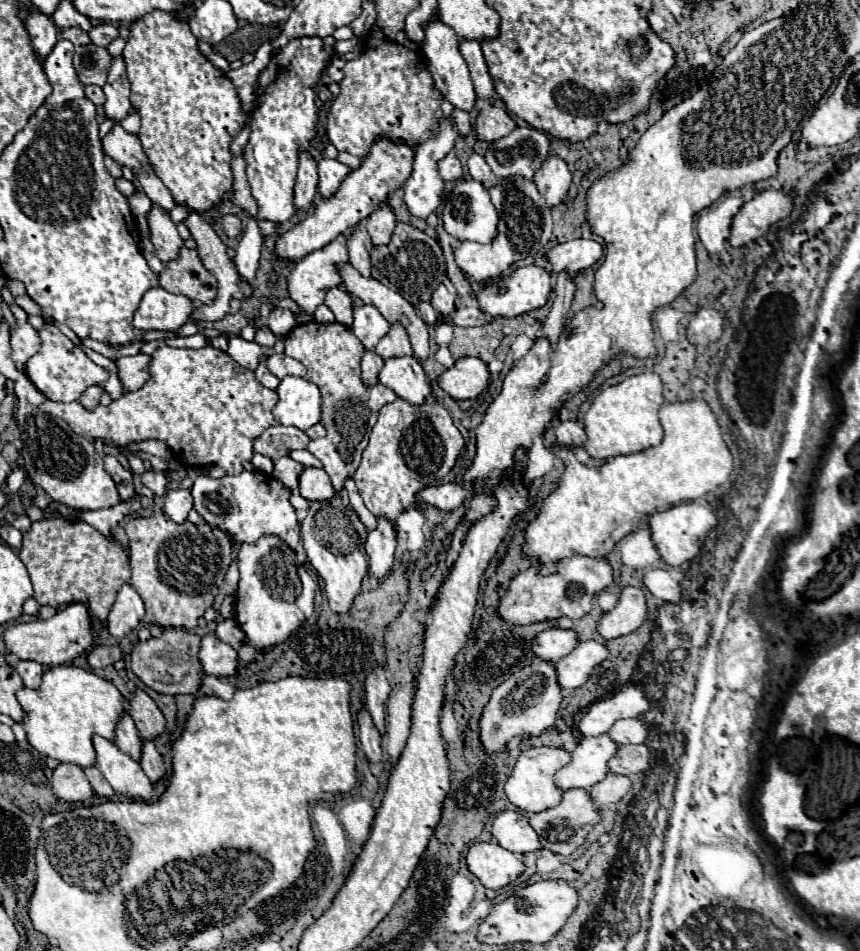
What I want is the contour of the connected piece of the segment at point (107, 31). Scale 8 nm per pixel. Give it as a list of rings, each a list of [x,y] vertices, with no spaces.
[[[100,23],[100,25],[94,25],[88,31],[88,35],[90,35],[90,39],[92,39],[94,45],[108,47],[118,37],[118,27],[116,25],[108,25],[108,23]]]

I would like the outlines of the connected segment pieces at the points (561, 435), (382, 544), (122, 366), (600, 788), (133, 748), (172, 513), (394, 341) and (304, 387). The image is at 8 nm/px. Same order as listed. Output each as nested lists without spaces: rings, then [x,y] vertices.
[[[564,421],[556,427],[556,439],[568,447],[580,447],[586,441],[584,425],[580,421]]]
[[[378,517],[376,529],[368,533],[366,539],[366,553],[370,557],[370,573],[376,579],[382,579],[394,561],[394,551],[396,551],[396,529],[390,519]]]
[[[142,353],[134,357],[122,357],[116,361],[124,393],[138,391],[150,379],[148,361],[150,361],[150,355],[142,355]]]
[[[608,773],[600,783],[590,787],[590,799],[600,807],[616,805],[632,789],[632,779],[616,773]]]
[[[122,713],[118,723],[116,723],[116,739],[114,743],[124,751],[128,753],[130,757],[134,759],[140,759],[140,753],[142,753],[142,741],[140,741],[140,735],[138,735],[138,729],[132,721],[132,717],[128,713]]]
[[[170,489],[164,497],[164,513],[176,521],[176,523],[184,523],[188,517],[188,511],[192,509],[192,497],[188,489]]]
[[[392,323],[388,335],[382,337],[380,343],[376,345],[376,353],[378,353],[382,359],[410,355],[410,353],[412,353],[412,345],[410,345],[406,327],[404,327],[402,323]]]
[[[284,377],[276,387],[278,403],[272,413],[278,425],[292,425],[302,431],[320,421],[320,391],[302,377]]]

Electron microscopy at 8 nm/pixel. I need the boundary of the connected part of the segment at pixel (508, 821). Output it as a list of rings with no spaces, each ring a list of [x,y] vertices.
[[[502,811],[496,815],[492,823],[492,837],[498,845],[512,853],[530,853],[538,851],[542,845],[538,841],[536,831],[530,827],[524,813],[518,811]]]

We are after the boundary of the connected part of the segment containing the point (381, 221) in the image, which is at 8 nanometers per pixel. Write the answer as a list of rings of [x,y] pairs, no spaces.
[[[382,203],[380,209],[376,209],[366,219],[366,229],[368,229],[374,245],[386,245],[392,237],[394,227],[396,227],[396,217],[394,217],[394,211],[386,203]]]

